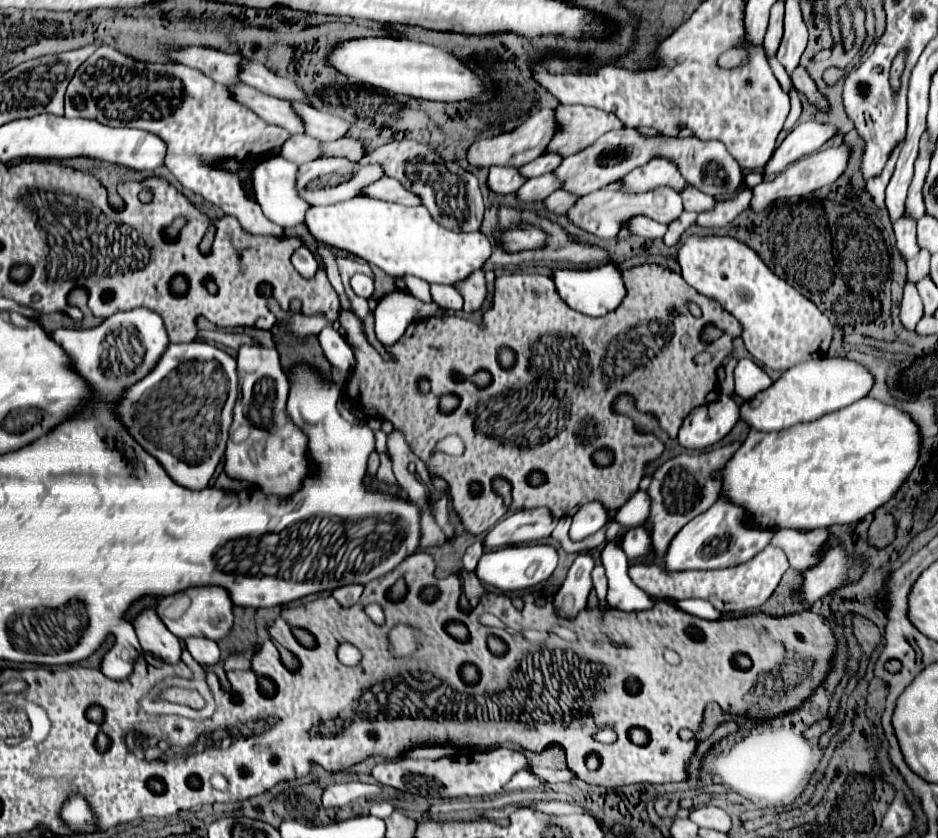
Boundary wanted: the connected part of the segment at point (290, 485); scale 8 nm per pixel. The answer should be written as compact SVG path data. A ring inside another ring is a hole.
M244 345L238 351L238 377L242 397L234 407L234 423L226 447L224 471L232 479L256 483L264 493L288 497L298 491L298 485L308 473L306 435L286 415L286 399L290 391L288 377L280 363L276 347ZM236 433L238 441L236 441Z

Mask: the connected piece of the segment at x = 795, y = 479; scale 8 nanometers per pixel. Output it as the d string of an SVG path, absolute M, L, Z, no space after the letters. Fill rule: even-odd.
M864 397L850 407L790 429L772 433L750 431L744 445L728 461L726 469L722 469L722 491L766 529L788 527L810 531L816 527L858 523L898 493L900 485L904 485L914 471L916 461L920 459L920 449L920 427L910 413L884 405L874 397Z

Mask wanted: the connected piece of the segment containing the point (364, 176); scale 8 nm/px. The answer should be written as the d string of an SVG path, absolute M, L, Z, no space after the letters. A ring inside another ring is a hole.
M322 157L300 165L296 183L300 197L306 199L310 205L334 205L362 195L362 189L366 189L366 185L372 185L382 177L386 177L382 165L360 165L358 161L350 161L346 157Z

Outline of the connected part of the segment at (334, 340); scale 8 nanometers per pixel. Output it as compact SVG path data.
M332 327L322 329L322 333L318 335L320 347L324 349L326 359L330 361L330 365L344 377L348 379L348 375L352 375L354 365L356 365L356 357L352 347L346 343L346 339Z

